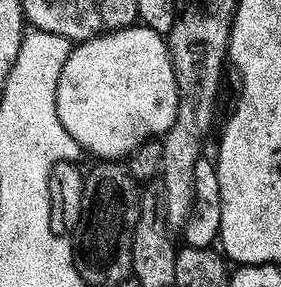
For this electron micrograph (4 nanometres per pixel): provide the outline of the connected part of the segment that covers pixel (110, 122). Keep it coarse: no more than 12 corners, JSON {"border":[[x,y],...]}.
{"border":[[166,37],[80,41],[59,76],[67,134],[105,162],[177,113]]}

